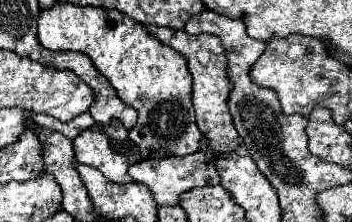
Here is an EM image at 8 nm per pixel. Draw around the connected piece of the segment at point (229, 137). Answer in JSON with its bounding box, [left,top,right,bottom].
[147,26,241,154]

